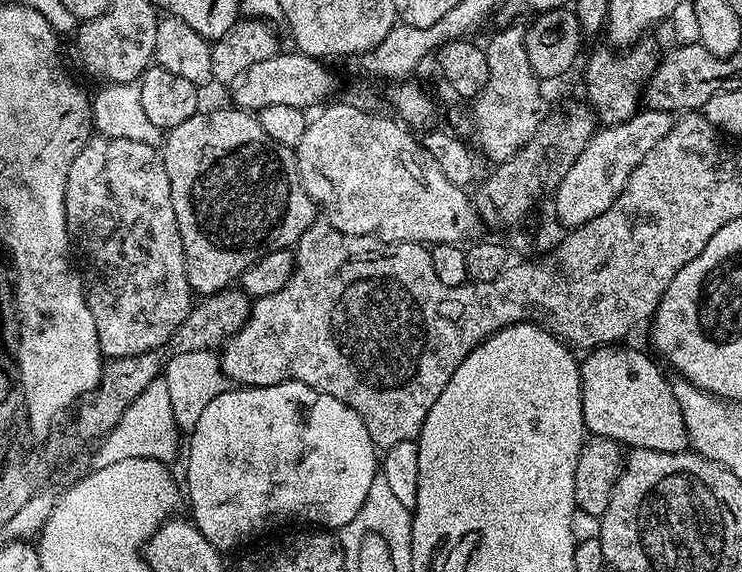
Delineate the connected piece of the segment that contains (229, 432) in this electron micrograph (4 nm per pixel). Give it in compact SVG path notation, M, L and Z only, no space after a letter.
M286 380L265 388L236 386L225 390L210 402L210 406L206 406L206 410L202 410L202 418L198 418L198 422L190 429L190 436L192 441L188 444L188 488L186 484L186 500L187 503L188 500L192 503L190 519L198 530L202 530L205 538L221 550L236 548L255 532L260 532L271 524L280 524L283 520L297 520L300 523L297 525L319 526L324 530L344 528L352 521L354 514L358 514L362 502L366 500L366 494L370 492L370 486L378 478L378 449L359 414L350 410L350 406L338 402L338 398L330 398L330 394L322 394L296 380Z

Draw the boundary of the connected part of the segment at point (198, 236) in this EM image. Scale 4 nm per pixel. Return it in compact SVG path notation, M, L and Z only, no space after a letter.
M235 106L216 108L213 112L201 110L195 116L186 118L186 122L182 122L182 126L174 126L170 129L162 144L162 155L166 166L166 174L170 174L170 198L174 202L174 218L178 222L178 230L184 247L188 281L193 293L199 294L201 297L211 296L214 292L223 292L225 288L235 285L241 279L243 273L252 264L259 262L264 255L268 255L272 251L280 251L283 248L291 249L299 244L300 235L307 228L313 227L315 220L312 219L316 215L318 216L316 205L312 203L302 186L295 151L282 146L282 142L274 142L274 138L270 138L270 134L266 134L266 130L262 130L259 119L251 111Z

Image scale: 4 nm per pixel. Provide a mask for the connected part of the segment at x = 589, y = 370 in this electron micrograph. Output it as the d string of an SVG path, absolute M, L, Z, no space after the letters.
M624 346L593 348L585 355L588 356L585 360L579 361L580 393L582 394L585 429L592 436L605 436L629 449L645 448L655 452L685 451L689 447L686 422L678 406L678 398L674 398L670 380L660 373L661 365L651 355L648 357L646 353L639 352L636 348L620 347Z

